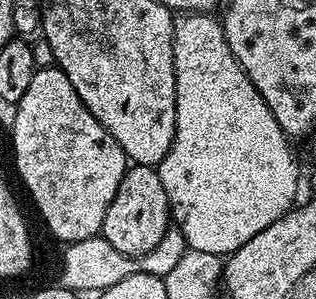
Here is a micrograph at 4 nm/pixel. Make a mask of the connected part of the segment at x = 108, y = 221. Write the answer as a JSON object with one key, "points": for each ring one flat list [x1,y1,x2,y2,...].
{"points":[[134,164,127,167,124,178,116,190,116,198,112,198,112,206,108,206,108,214,104,214,101,237,106,239,120,252,128,256,140,256,148,254,160,243,160,238,172,226,170,203,168,194,164,194,164,182,160,182,157,167,149,164]]}

